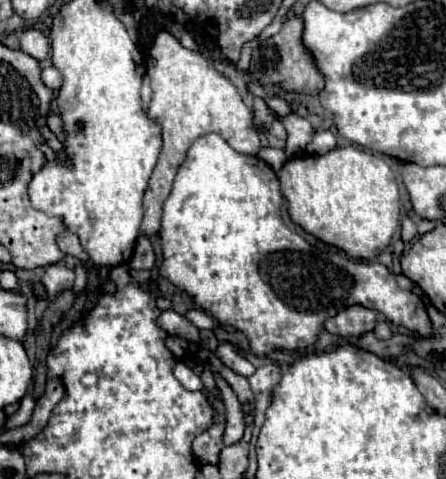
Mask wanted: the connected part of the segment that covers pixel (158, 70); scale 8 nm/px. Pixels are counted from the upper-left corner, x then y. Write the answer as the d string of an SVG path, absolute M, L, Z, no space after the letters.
M161 31L151 47L149 75L151 75L151 87L153 87L149 115L159 119L163 127L163 149L143 197L145 217L141 223L141 235L145 237L151 237L153 233L159 231L163 201L171 191L173 177L187 155L187 149L197 137L207 133L219 133L235 151L243 155L257 155L261 149L261 139L253 125L253 113L245 107L241 95L231 85L231 81L219 75L203 59L201 53L185 49L167 31Z

